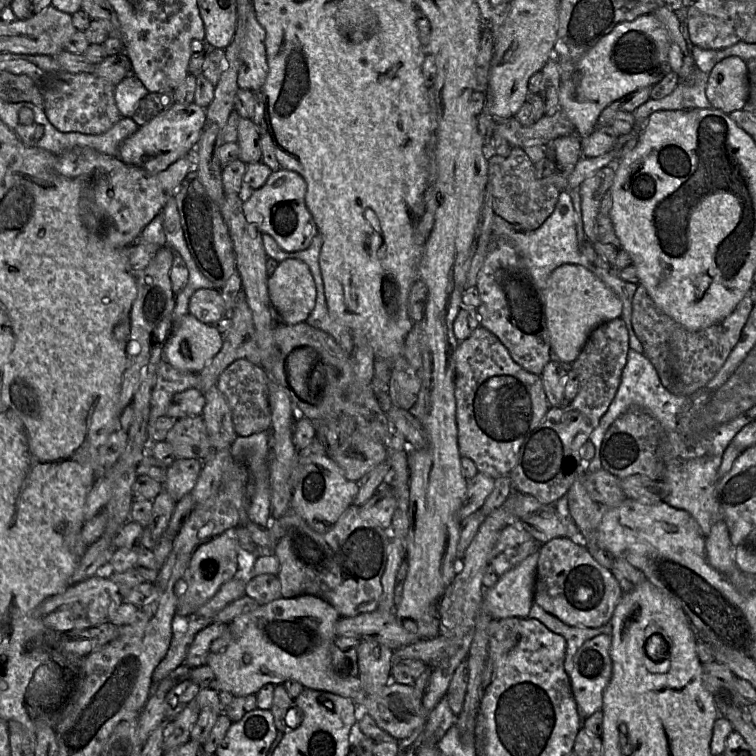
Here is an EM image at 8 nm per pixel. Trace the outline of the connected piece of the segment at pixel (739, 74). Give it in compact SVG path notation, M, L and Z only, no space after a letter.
M730 56L717 63L709 73L706 96L712 108L727 114L743 110L749 96L746 61Z

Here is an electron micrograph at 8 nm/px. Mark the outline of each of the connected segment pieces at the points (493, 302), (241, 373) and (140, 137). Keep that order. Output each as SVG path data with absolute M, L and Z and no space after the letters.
M494 237L483 266L477 275L476 288L480 304L476 308L480 326L493 333L507 348L513 360L526 371L540 375L551 360L550 340L546 323L546 308L543 291L536 285L514 247L503 237Z
M246 359L234 361L220 375L217 387L227 400L238 436L269 431L271 411L268 400L268 377L260 365L255 365Z
M194 102L188 105L175 103L126 138L119 147L118 157L128 165L141 168L151 174L166 170L170 165L193 153L206 123L206 109Z

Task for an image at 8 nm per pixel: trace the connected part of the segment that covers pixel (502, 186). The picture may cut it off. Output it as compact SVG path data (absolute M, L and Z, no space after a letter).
M513 146L508 156L493 155L488 159L488 182L490 182L490 202L494 214L512 225L519 225L522 231L539 228L553 213L561 191L551 180L551 176L537 178L535 164L522 148Z

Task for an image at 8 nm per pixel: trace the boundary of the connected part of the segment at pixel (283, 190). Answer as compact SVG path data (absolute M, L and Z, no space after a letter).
M285 168L272 172L266 183L257 190L248 191L243 202L245 219L262 234L270 235L287 252L307 249L318 234L317 225L307 208L307 184L296 171Z

